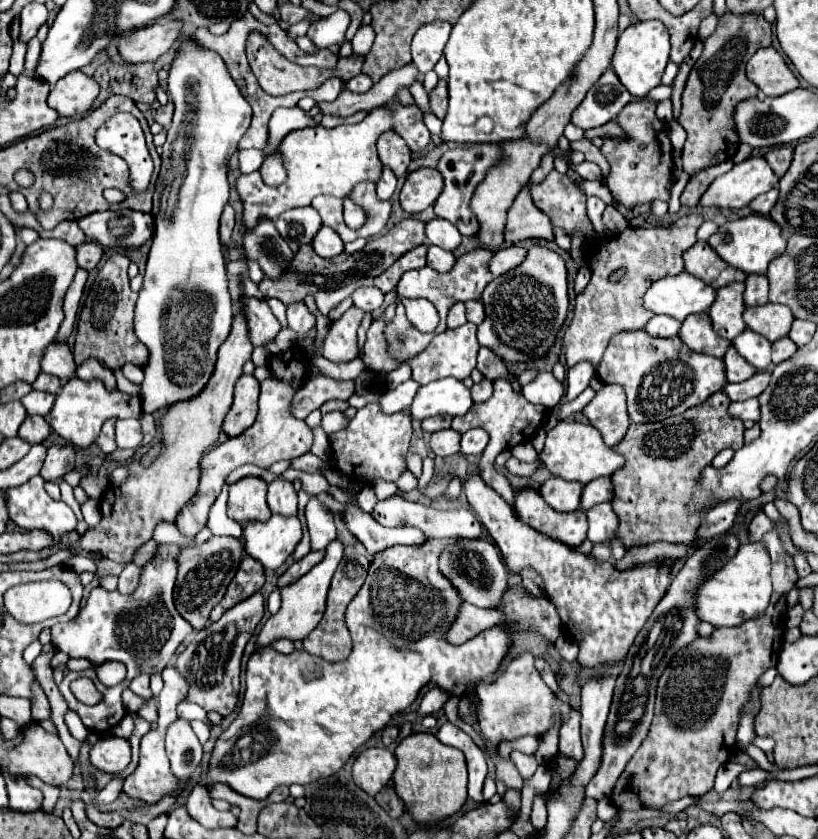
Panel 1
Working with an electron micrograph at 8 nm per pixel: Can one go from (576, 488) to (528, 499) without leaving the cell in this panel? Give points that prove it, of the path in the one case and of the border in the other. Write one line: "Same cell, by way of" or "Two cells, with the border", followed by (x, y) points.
Two cells, with the border (537, 488), (542, 494), (544, 501), (554, 511), (568, 514), (581, 510)

